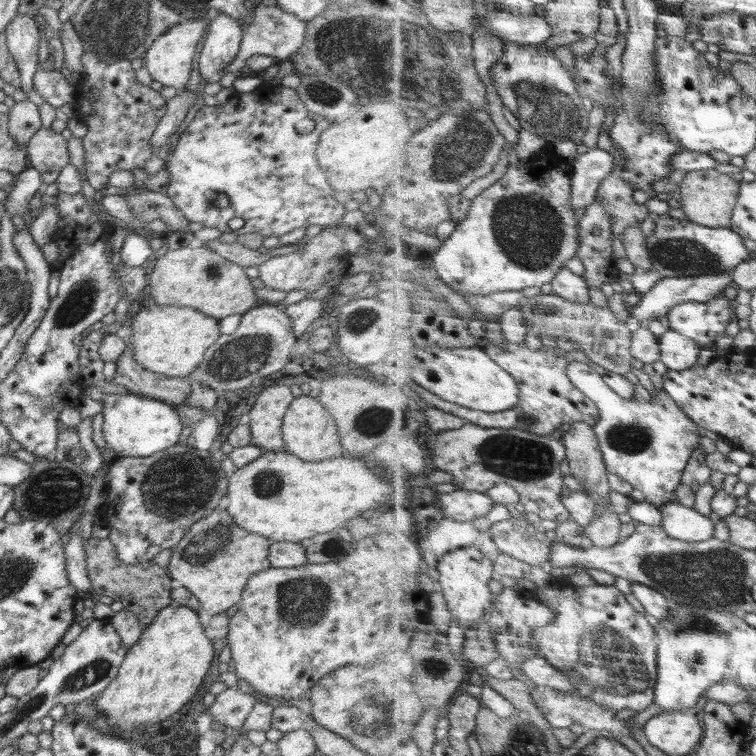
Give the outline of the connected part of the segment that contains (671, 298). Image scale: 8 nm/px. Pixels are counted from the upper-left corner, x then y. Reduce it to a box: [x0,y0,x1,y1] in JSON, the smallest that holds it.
[631,271,735,326]

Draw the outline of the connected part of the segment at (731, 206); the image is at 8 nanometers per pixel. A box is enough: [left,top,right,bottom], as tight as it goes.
[680,170,742,228]

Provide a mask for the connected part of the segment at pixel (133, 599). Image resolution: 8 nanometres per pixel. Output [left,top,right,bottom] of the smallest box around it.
[83,537,174,626]

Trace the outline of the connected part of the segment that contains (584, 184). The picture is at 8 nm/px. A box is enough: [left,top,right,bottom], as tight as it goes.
[573,147,616,208]

